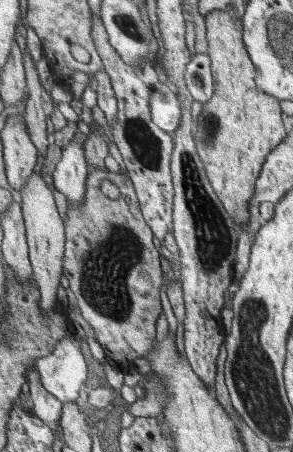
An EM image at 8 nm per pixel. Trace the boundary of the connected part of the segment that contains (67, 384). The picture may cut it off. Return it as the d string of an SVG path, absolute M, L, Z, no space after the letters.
M77 337L59 341L54 353L41 357L36 364L47 390L64 404L75 403L81 388L87 386L89 370Z

